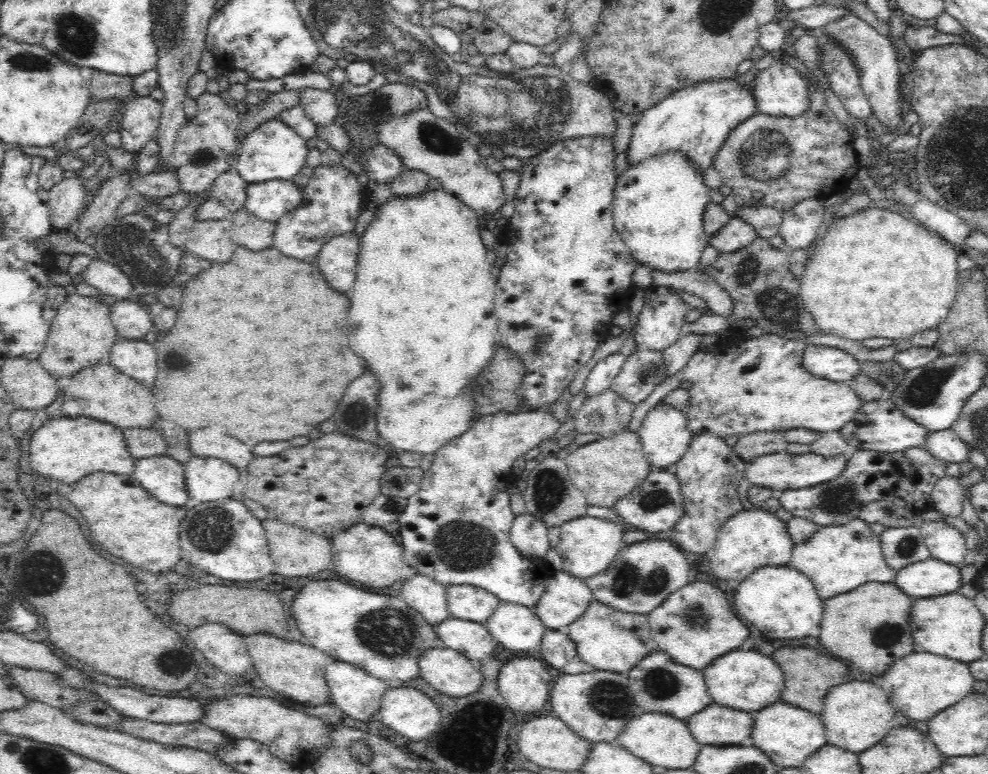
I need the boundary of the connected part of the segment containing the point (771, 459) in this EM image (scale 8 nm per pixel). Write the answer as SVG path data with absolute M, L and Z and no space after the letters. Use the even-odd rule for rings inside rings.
M783 451L753 458L747 463L744 476L752 486L767 488L781 494L786 490L800 490L830 482L830 479L836 478L844 470L845 464L844 455L823 457L810 452L792 455Z

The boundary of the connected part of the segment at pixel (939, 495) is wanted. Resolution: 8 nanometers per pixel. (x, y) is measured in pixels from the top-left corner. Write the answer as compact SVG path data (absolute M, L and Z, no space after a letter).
M948 475L936 482L931 495L933 509L952 518L960 518L965 499L966 493L959 480Z

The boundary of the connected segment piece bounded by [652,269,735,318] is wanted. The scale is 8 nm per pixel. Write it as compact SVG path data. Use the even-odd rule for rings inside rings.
M690 269L681 273L652 272L653 283L658 286L678 288L692 296L704 300L706 306L718 316L730 318L734 314L734 303L710 275L699 270Z

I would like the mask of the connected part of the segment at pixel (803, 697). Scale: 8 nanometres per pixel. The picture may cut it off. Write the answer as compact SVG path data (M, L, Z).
M782 648L782 650L776 650L772 654L772 658L780 664L780 668L784 670L784 678L786 678L786 688L782 690L782 700L792 706L802 706L804 710L810 710L814 714L822 712L822 700L832 686L838 686L838 684L844 684L850 680L848 668L842 662L816 654L812 648Z

